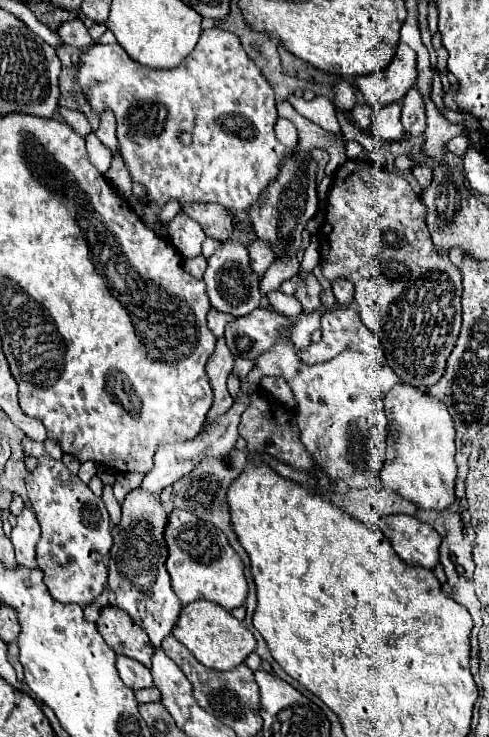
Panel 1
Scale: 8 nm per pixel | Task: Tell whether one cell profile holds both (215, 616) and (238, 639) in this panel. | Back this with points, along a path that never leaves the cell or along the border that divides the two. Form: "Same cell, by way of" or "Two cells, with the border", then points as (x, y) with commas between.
Same cell, by way of (230, 624)

